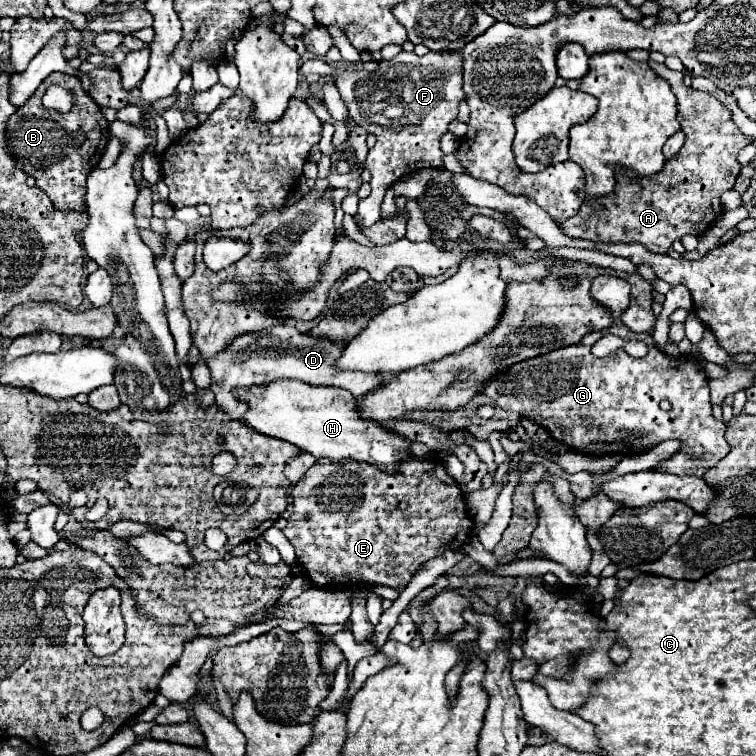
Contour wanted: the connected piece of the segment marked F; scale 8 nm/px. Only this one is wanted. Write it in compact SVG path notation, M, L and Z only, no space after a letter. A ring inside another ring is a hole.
M402 51L390 61L380 61L374 73L366 73L364 69L334 71L327 62L313 58L302 65L302 73L333 76L348 107L350 119L364 127L366 133L372 133L376 137L376 145L368 151L364 165L364 169L372 173L372 193L368 199L360 201L358 209L364 227L370 227L380 219L380 205L390 185L414 171L444 167L440 137L456 119L460 101L466 99L466 93L462 89L462 57L458 55L458 51L430 51L424 57Z

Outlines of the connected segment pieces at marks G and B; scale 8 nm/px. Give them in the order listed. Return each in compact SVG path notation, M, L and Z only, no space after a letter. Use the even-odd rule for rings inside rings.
M588 333L580 343L572 347L556 349L536 359L516 363L516 367L510 367L508 371L504 371L504 375L488 383L488 387L484 387L484 395L488 395L494 401L494 405L500 405L506 411L514 411L534 421L536 425L544 427L552 439L564 443L568 449L574 449L578 453L606 455L606 453L622 451L622 455L630 455L632 451L636 453L648 451L666 439L678 439L682 443L680 449L668 461L662 461L654 467L654 471L672 473L678 477L684 477L684 475L702 477L704 471L708 471L712 465L716 465L720 459L724 459L730 453L730 447L724 439L726 425L712 417L708 377L692 355L684 353L678 359L674 359L654 345L652 335L642 333L640 339L648 343L646 357L636 359L636 357L630 357L624 349L618 349L610 353L608 357L598 359L590 351L598 339L600 335ZM662 399L670 401L672 407L668 411L662 411L658 407Z
M52 73L28 99L20 111L12 115L8 121L8 147L14 155L14 159L24 167L28 175L36 179L36 185L56 203L56 209L62 211L82 211L84 207L84 191L86 191L86 177L92 171L92 167L98 165L98 159L104 153L104 147L108 143L108 121L104 119L100 107L94 103L94 99L82 91L80 79L64 73ZM50 85L60 85L66 89L72 89L74 93L74 109L64 115L58 111L48 111L40 99L44 91ZM72 131L84 131L88 135L86 143L76 149L68 143L68 135Z

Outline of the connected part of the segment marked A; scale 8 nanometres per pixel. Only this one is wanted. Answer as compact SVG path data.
M650 61L650 67L670 83L678 99L678 119L686 143L666 161L664 169L654 175L634 177L616 173L616 191L612 195L586 199L574 217L556 223L568 237L594 243L640 243L648 247L648 251L664 253L676 239L688 233L704 233L722 215L720 195L734 187L740 173L736 155L750 139L740 133L732 121L732 113L716 97L686 87L682 75L670 71L666 65Z

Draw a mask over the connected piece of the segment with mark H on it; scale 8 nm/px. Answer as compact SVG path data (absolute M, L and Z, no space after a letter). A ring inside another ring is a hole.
M274 379L264 385L238 387L234 391L238 401L248 405L248 411L240 419L254 431L288 441L314 457L330 457L334 461L354 459L376 465L384 471L396 471L398 463L406 459L406 447L400 449L398 443L406 443L404 437L390 433L372 421L358 417L356 399L338 387L314 387L298 379Z

